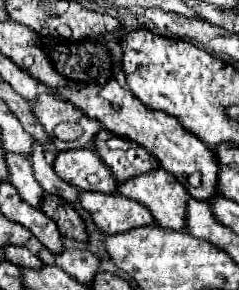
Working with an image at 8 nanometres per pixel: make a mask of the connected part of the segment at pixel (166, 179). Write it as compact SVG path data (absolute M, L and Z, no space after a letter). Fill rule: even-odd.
M158 168L122 182L118 194L144 204L158 226L170 230L186 230L186 204L190 194L166 170Z

